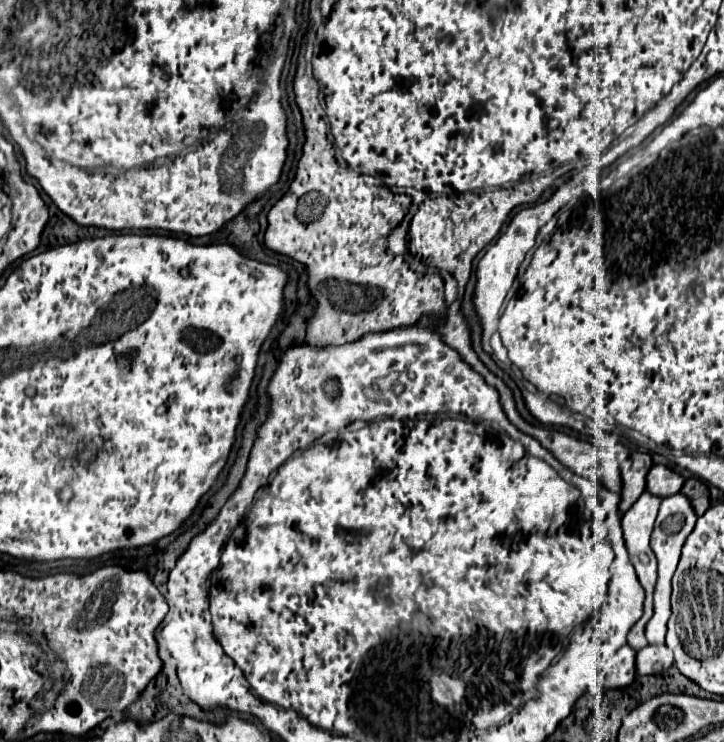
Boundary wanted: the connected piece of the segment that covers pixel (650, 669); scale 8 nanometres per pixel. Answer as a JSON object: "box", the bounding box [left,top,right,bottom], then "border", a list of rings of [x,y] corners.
{"box":[636,645,674,675],"border":[[[646,645],[636,653],[638,675],[656,675],[674,665],[674,655],[666,645]]]}

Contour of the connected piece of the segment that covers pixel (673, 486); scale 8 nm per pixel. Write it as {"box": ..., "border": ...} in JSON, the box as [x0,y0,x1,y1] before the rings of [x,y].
{"box":[646,465,684,497],"border":[[[654,465],[646,479],[646,489],[658,497],[676,495],[682,489],[682,485],[684,485],[684,477],[668,469],[666,465]]]}

